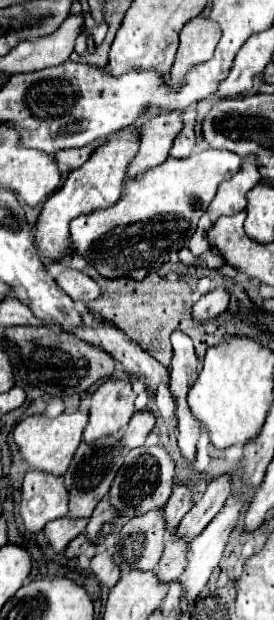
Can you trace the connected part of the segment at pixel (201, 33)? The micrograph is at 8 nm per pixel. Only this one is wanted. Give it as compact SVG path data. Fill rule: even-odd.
M197 16L185 24L185 28L181 30L177 58L175 58L169 78L167 78L167 82L173 90L181 88L185 74L189 72L191 66L207 62L213 56L219 36L221 36L219 26L215 22L211 22L207 16Z

